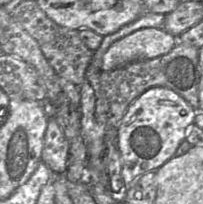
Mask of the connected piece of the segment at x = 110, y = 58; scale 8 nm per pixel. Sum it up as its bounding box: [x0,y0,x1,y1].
[101,28,177,71]

